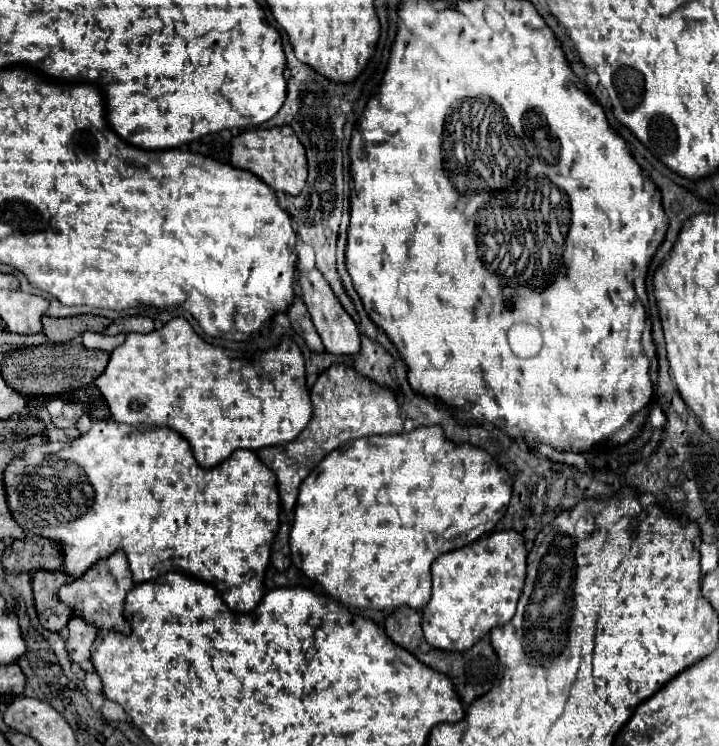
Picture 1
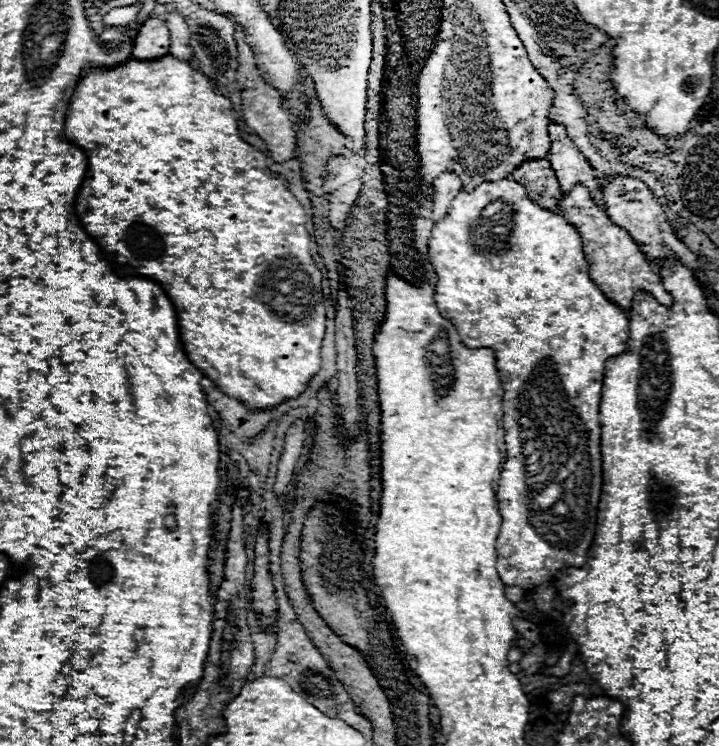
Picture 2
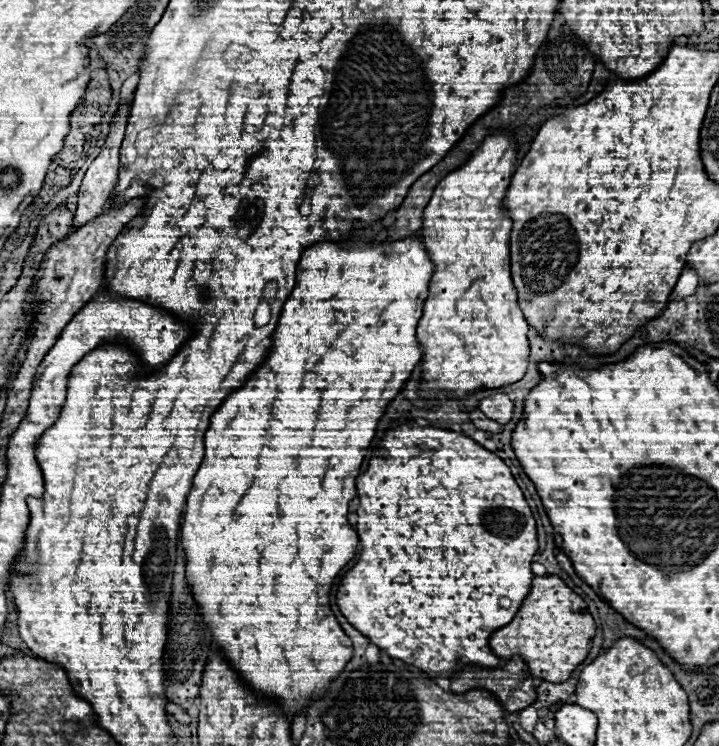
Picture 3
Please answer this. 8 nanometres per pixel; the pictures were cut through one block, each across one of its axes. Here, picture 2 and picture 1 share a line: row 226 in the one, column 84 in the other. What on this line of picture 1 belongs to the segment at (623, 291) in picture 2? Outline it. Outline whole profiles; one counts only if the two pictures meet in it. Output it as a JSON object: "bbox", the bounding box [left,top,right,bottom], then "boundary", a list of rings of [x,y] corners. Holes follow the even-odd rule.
{"bbox":[58,550,134,634],"boundary":[[[118,550],[110,558],[96,562],[84,576],[76,578],[70,586],[62,586],[58,590],[58,596],[62,602],[66,602],[66,606],[74,610],[74,614],[82,616],[88,624],[94,624],[100,630],[130,634],[130,624],[124,620],[122,608],[124,608],[124,598],[132,586],[134,582],[128,568],[128,560],[122,554],[122,550]]]}

